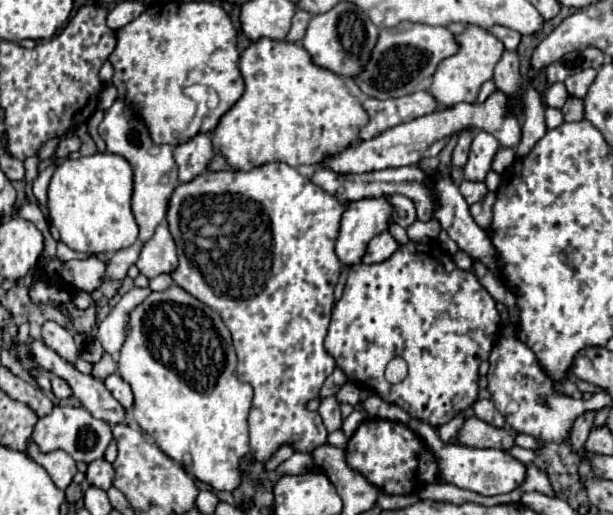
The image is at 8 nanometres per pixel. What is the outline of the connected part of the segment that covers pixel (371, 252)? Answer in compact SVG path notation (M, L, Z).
M384 230L382 234L374 236L368 244L368 250L364 254L364 264L376 264L376 262L384 262L386 258L390 258L394 254L394 250L398 250L398 242L392 238L390 230Z

